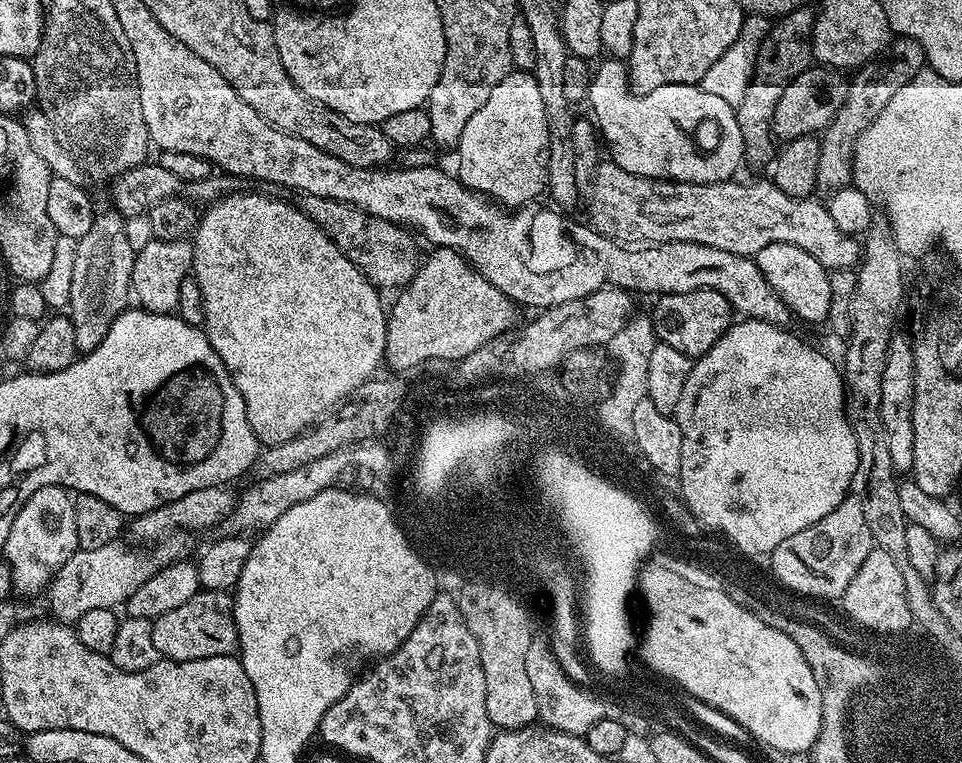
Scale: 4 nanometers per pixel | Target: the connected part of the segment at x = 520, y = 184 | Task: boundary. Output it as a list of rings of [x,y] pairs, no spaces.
[[[513,70],[486,98],[478,111],[466,122],[458,145],[460,172],[458,179],[466,188],[479,192],[504,206],[524,206],[527,200],[545,191],[548,183],[548,127],[546,106],[542,104],[542,93],[538,90],[536,77],[528,70]]]

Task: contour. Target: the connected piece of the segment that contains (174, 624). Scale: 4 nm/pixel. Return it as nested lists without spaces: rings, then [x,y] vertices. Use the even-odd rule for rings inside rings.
[[[201,591],[186,606],[169,610],[152,621],[154,646],[165,660],[190,662],[198,658],[231,656],[237,651],[240,639],[232,613],[232,596],[228,592]]]

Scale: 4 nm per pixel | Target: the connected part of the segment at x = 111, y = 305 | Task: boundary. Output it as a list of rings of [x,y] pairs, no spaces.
[[[115,210],[107,211],[97,211],[88,233],[75,241],[74,274],[70,274],[66,315],[74,326],[76,351],[80,354],[95,350],[112,323],[130,304],[134,253],[128,241],[126,220]]]

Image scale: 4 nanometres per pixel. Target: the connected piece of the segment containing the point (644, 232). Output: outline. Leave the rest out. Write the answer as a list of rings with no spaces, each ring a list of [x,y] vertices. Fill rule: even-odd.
[[[597,163],[592,177],[592,228],[624,245],[657,245],[672,242],[702,243],[755,257],[771,244],[793,244],[809,252],[822,267],[855,269],[861,262],[862,244],[853,233],[838,230],[827,207],[816,198],[796,200],[782,194],[767,179],[753,184],[736,184],[735,179],[719,184],[681,184],[654,180],[622,170],[620,164]]]

